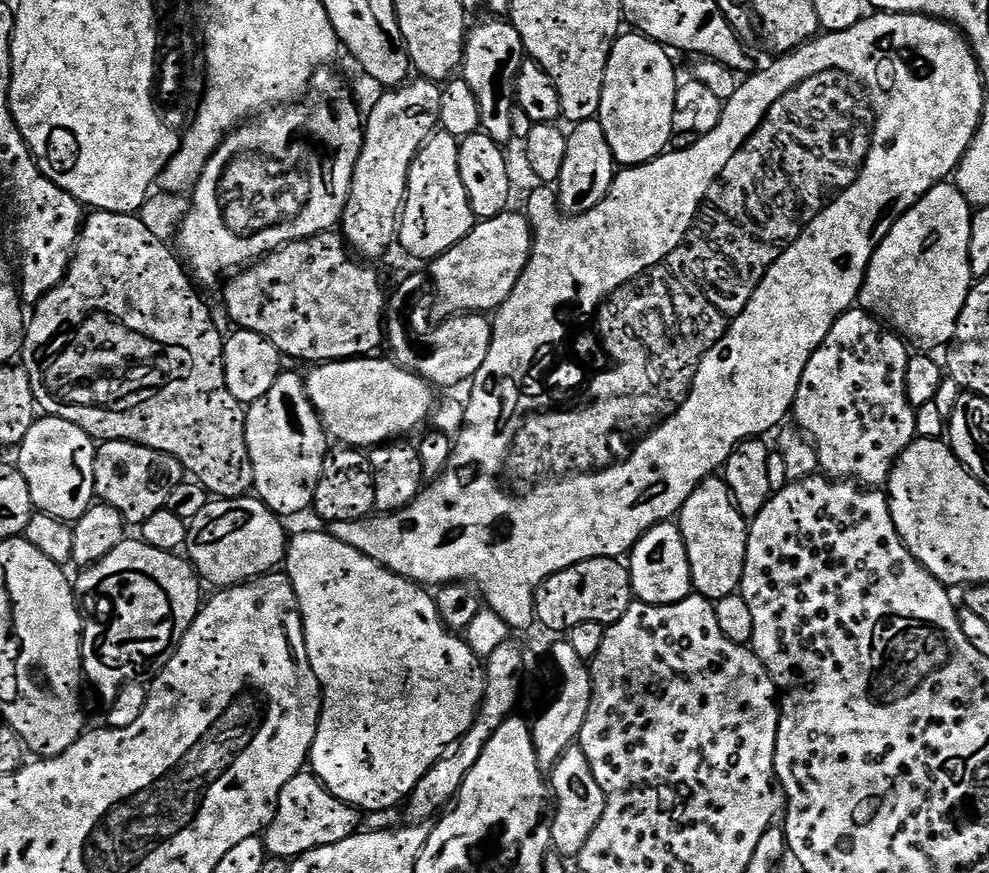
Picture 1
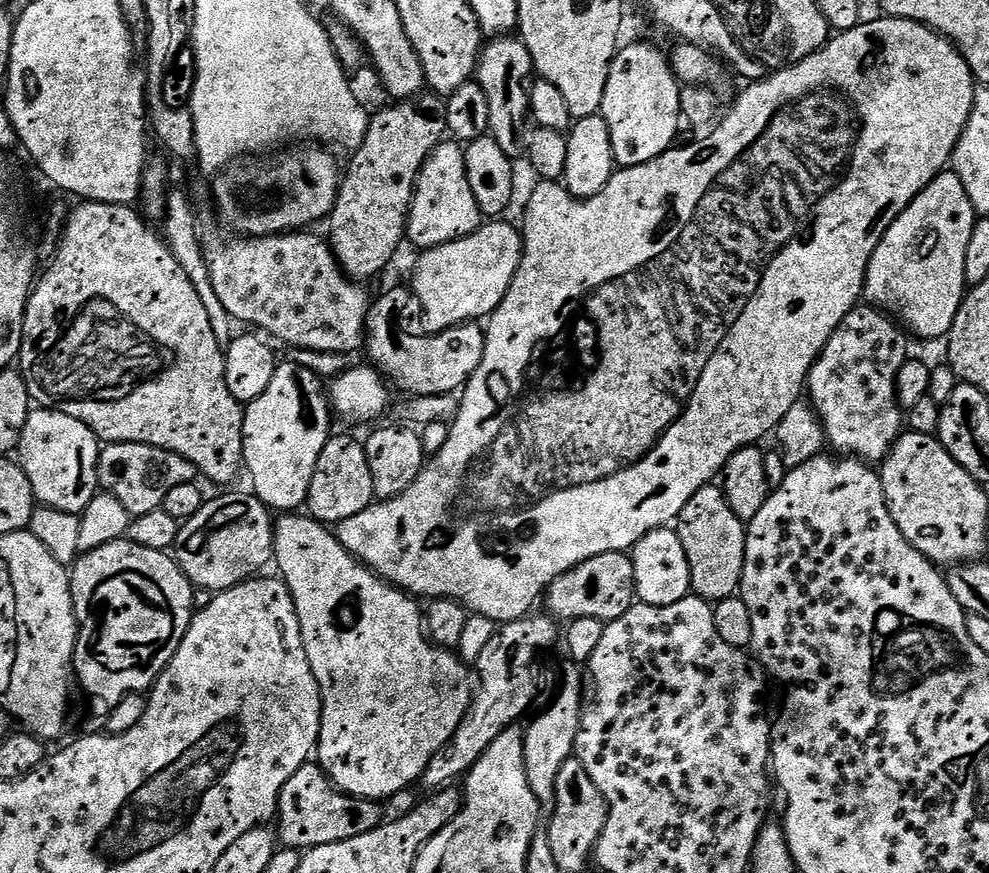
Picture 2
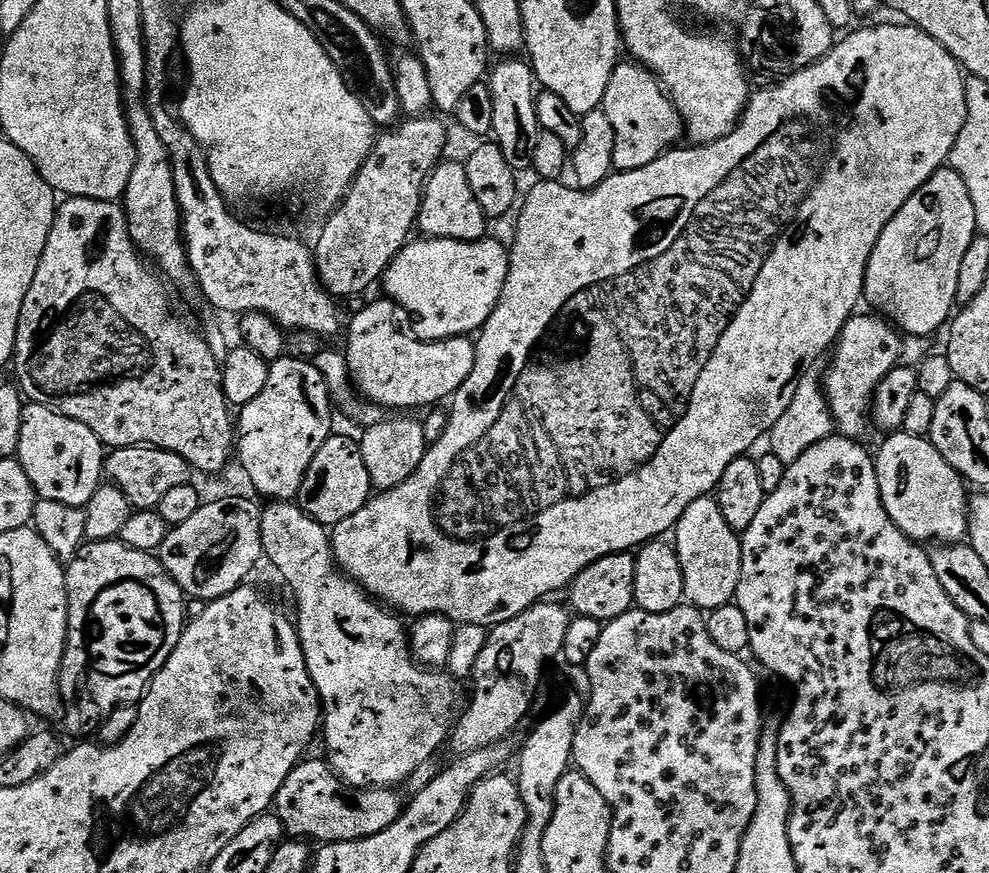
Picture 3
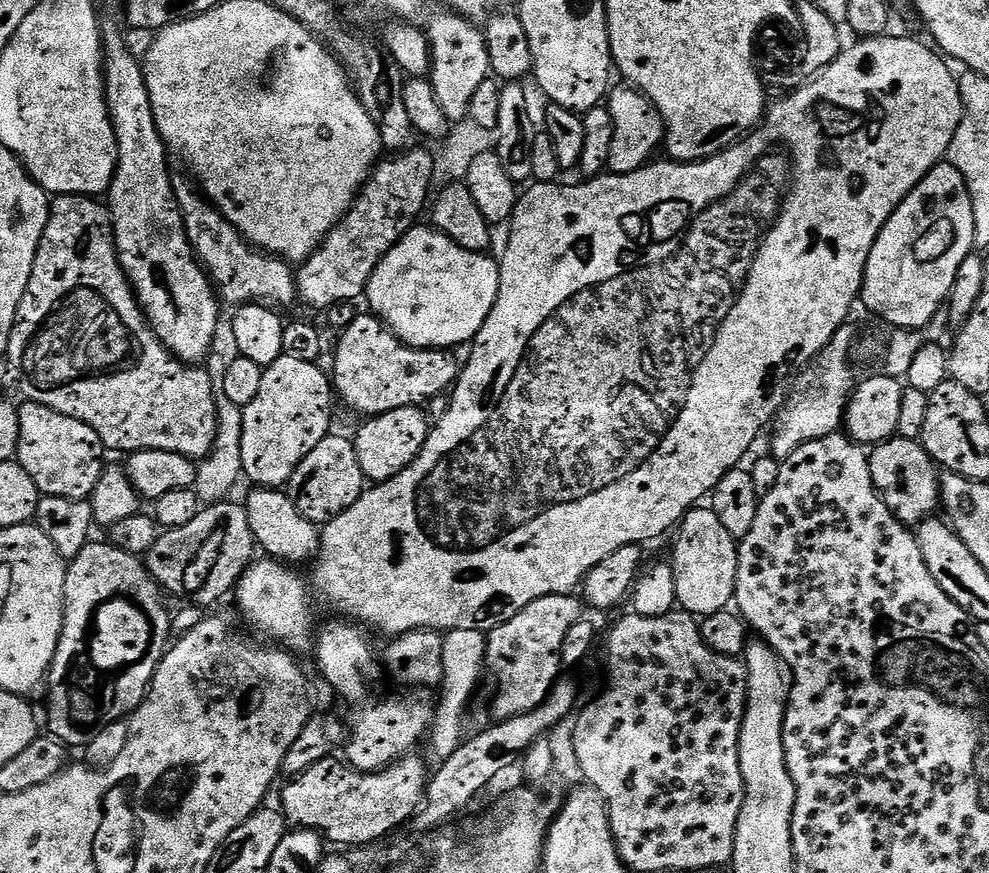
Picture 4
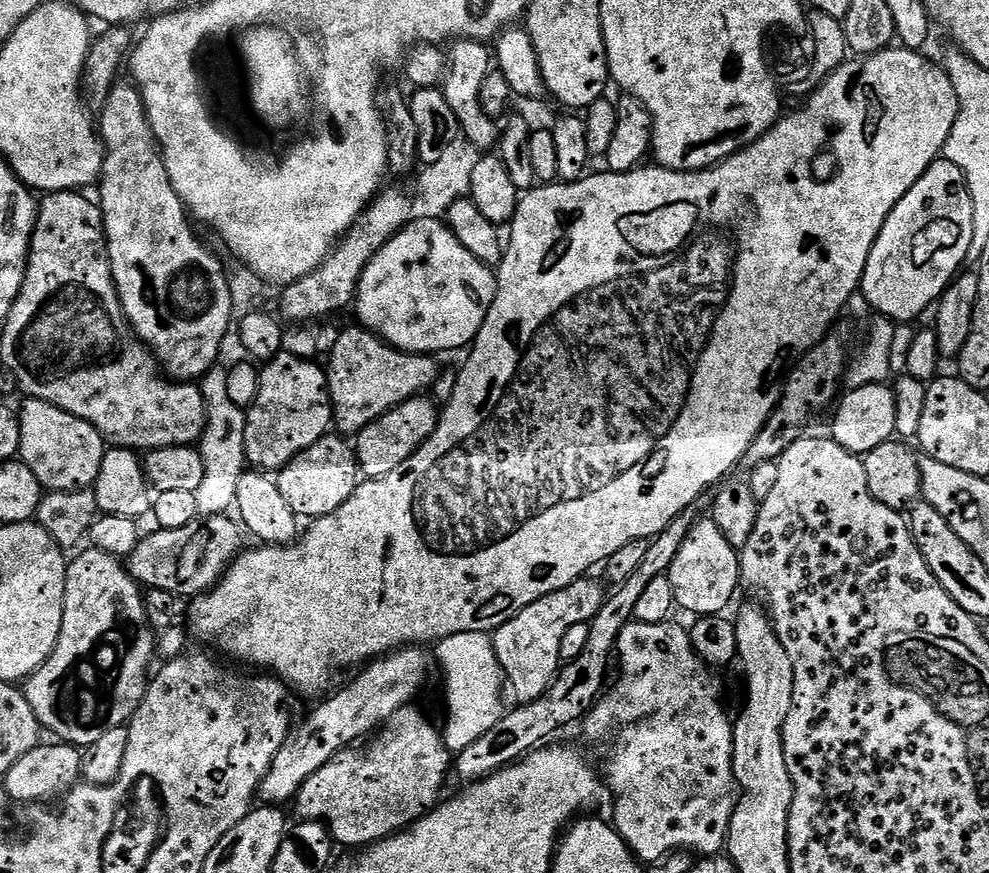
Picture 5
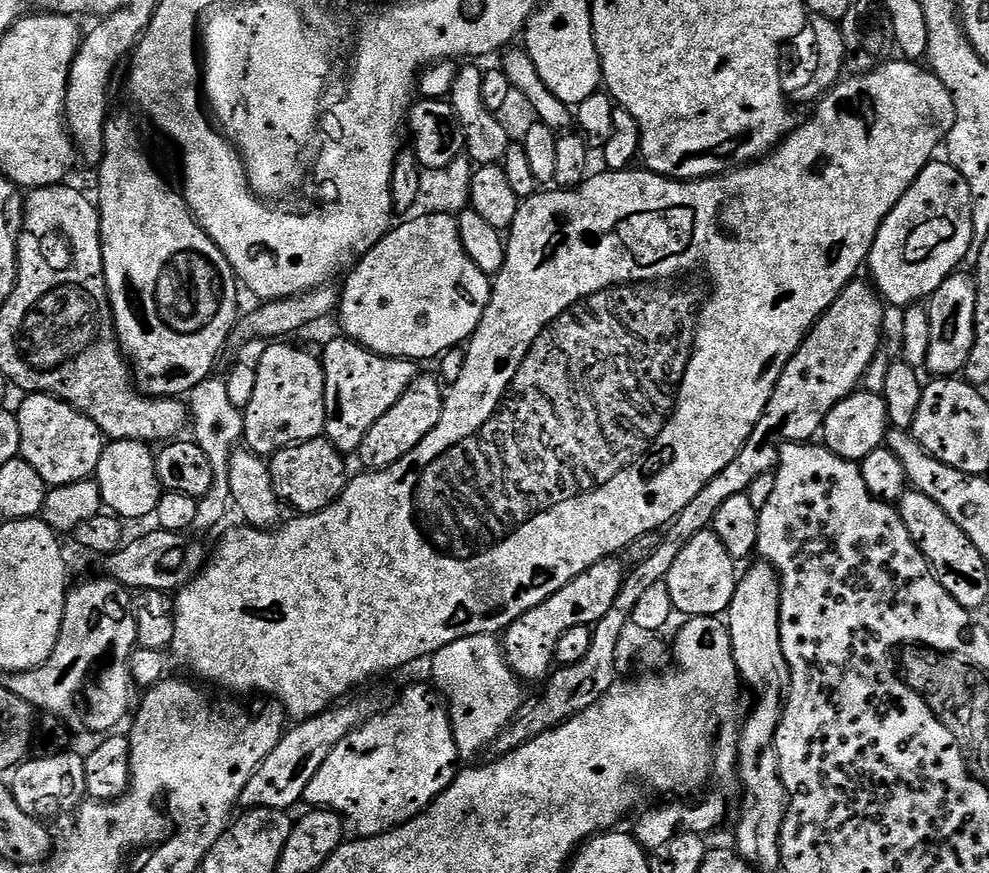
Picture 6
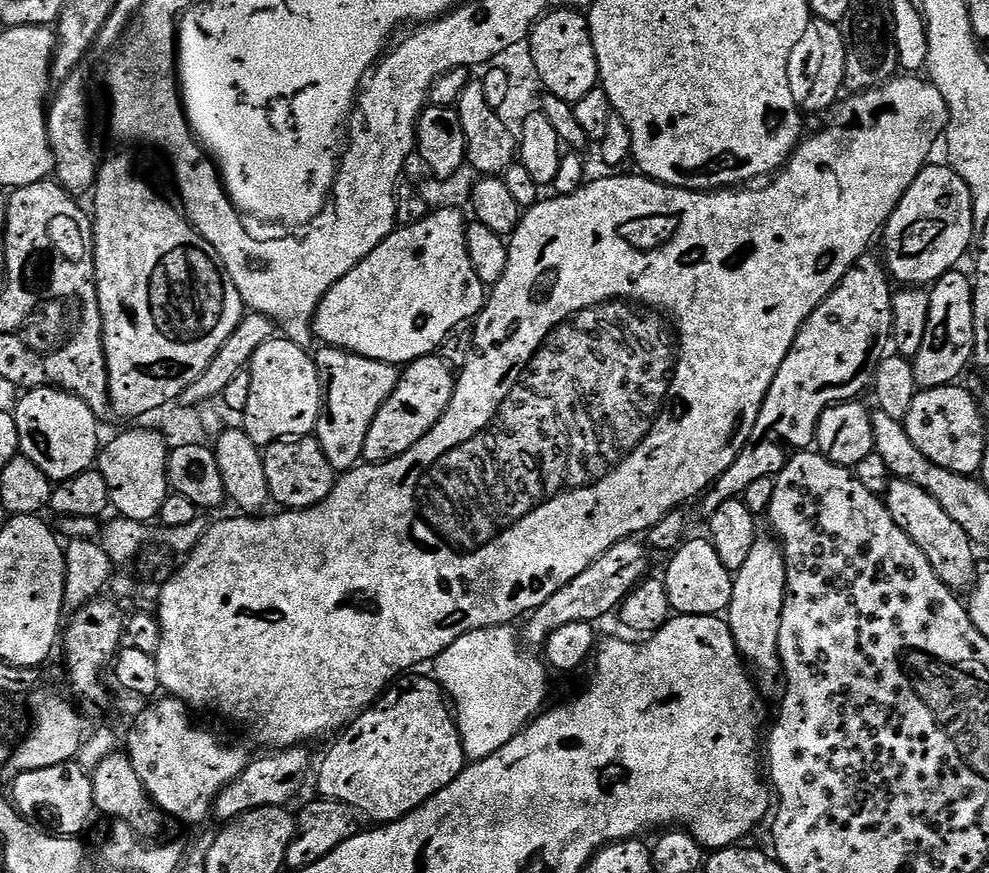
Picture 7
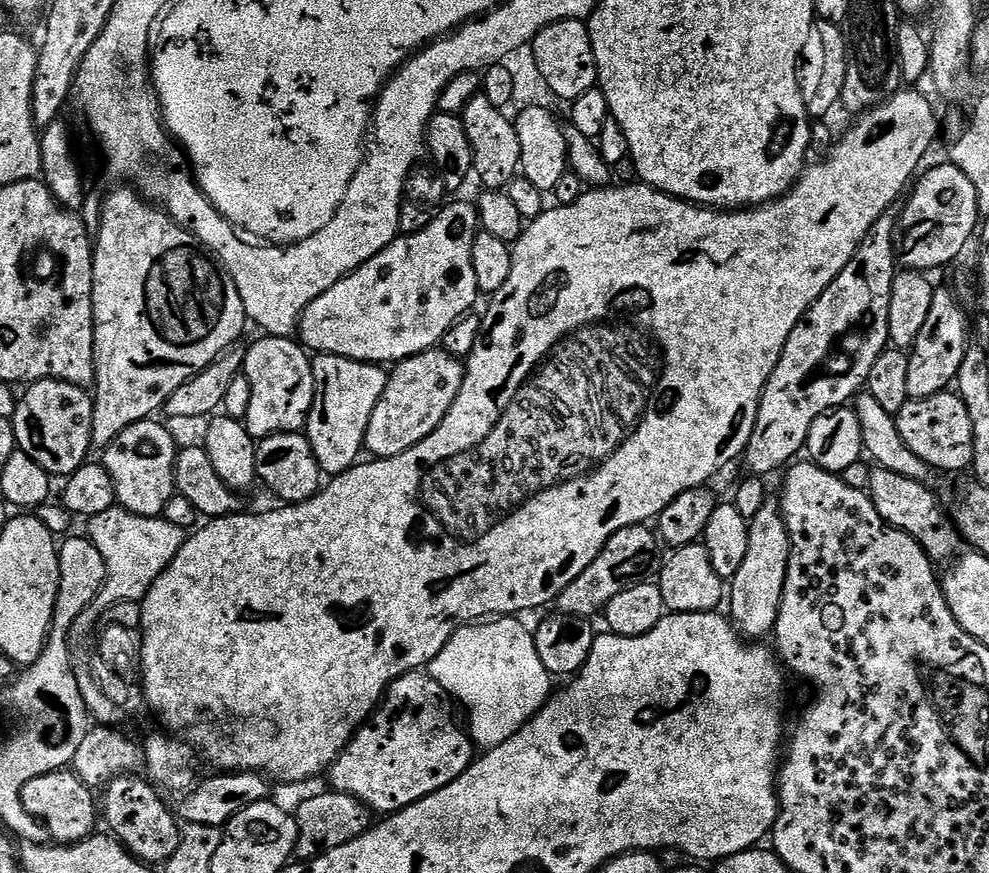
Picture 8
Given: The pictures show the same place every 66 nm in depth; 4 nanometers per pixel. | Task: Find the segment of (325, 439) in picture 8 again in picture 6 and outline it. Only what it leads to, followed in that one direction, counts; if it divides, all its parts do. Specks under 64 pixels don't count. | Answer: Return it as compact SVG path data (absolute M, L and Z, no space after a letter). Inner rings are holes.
M343 334L337 335L337 337L337 340L332 340L325 346L324 356L322 355L324 409L326 410L323 435L341 454L349 454L348 452L356 454L359 453L362 438L366 438L370 426L374 426L374 422L378 422L378 418L382 418L382 414L386 414L386 410L390 410L390 406L394 406L394 402L398 402L398 398L402 398L402 394L406 394L408 387L416 381L418 369L411 360L379 356Z

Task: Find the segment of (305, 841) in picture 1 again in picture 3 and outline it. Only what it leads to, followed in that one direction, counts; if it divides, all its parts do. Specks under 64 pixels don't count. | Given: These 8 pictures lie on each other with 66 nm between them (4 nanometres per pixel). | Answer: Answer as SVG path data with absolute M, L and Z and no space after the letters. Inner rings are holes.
M305 758L296 765L296 769L282 782L282 790L278 790L276 803L274 805L274 815L284 823L285 833L292 838L303 838L305 841L320 840L324 844L341 844L351 840L361 840L370 838L386 826L390 826L400 817L402 811L402 800L400 804L399 791L389 788L353 788L341 780L335 772L332 771L332 765L323 759L311 760Z

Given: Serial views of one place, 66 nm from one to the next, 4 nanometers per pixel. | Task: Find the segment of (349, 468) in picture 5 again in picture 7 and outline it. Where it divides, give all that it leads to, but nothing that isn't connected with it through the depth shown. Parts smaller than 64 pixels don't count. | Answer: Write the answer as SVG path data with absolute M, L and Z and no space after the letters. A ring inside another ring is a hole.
M315 435L295 440L279 440L263 449L266 486L269 497L284 510L309 508L322 503L336 485L338 473L330 466Z

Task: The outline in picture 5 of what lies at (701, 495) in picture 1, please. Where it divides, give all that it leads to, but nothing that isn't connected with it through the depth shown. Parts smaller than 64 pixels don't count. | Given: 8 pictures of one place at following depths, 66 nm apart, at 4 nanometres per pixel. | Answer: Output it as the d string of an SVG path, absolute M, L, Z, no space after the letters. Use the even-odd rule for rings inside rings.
M701 518L686 534L678 558L670 566L667 575L674 590L675 607L684 612L693 612L693 617L719 616L724 607L736 596L736 587L741 587L740 558L738 549L730 546L722 535L722 530L711 518Z

